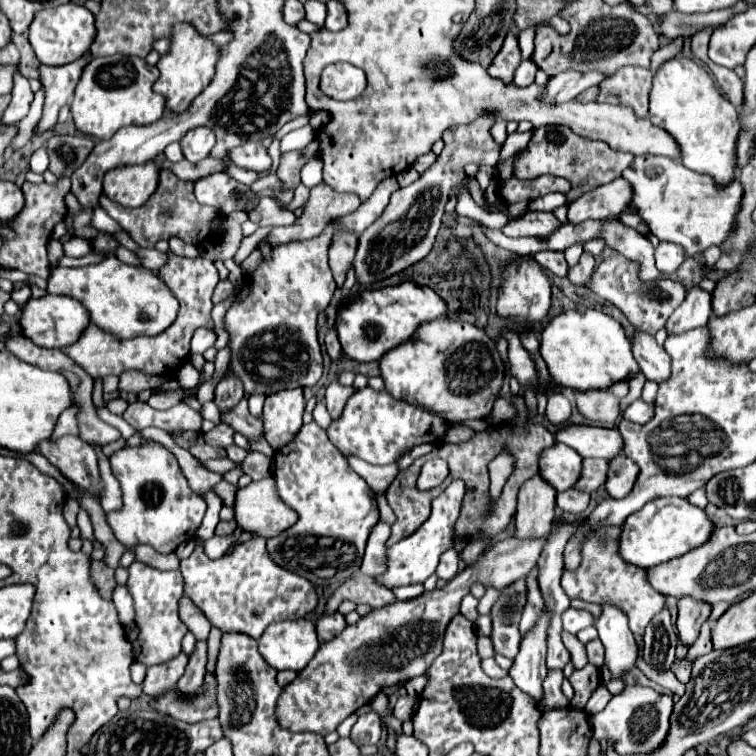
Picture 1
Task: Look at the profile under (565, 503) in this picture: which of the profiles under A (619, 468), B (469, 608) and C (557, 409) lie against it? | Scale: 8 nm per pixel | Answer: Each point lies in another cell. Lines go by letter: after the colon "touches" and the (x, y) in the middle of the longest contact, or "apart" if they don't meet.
A: apart
B: apart
C: apart

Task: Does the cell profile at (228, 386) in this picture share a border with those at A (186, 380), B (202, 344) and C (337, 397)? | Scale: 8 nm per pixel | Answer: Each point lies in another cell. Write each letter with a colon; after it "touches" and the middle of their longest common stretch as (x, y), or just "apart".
A: apart
B: apart
C: apart

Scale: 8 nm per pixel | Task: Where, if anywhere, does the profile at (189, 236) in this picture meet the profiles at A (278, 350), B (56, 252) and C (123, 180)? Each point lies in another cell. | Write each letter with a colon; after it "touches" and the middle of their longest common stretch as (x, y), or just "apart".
A: apart
B: apart
C: touches (133, 207)

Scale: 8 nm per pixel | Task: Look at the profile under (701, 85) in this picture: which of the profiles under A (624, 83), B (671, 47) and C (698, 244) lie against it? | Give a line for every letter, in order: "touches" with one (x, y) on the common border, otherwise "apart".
A: touches (648, 95)
B: touches (666, 60)
C: touches (707, 174)

